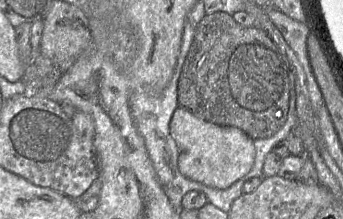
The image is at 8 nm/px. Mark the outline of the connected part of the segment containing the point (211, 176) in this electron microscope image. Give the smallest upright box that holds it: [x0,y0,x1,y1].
[170,106,254,189]

